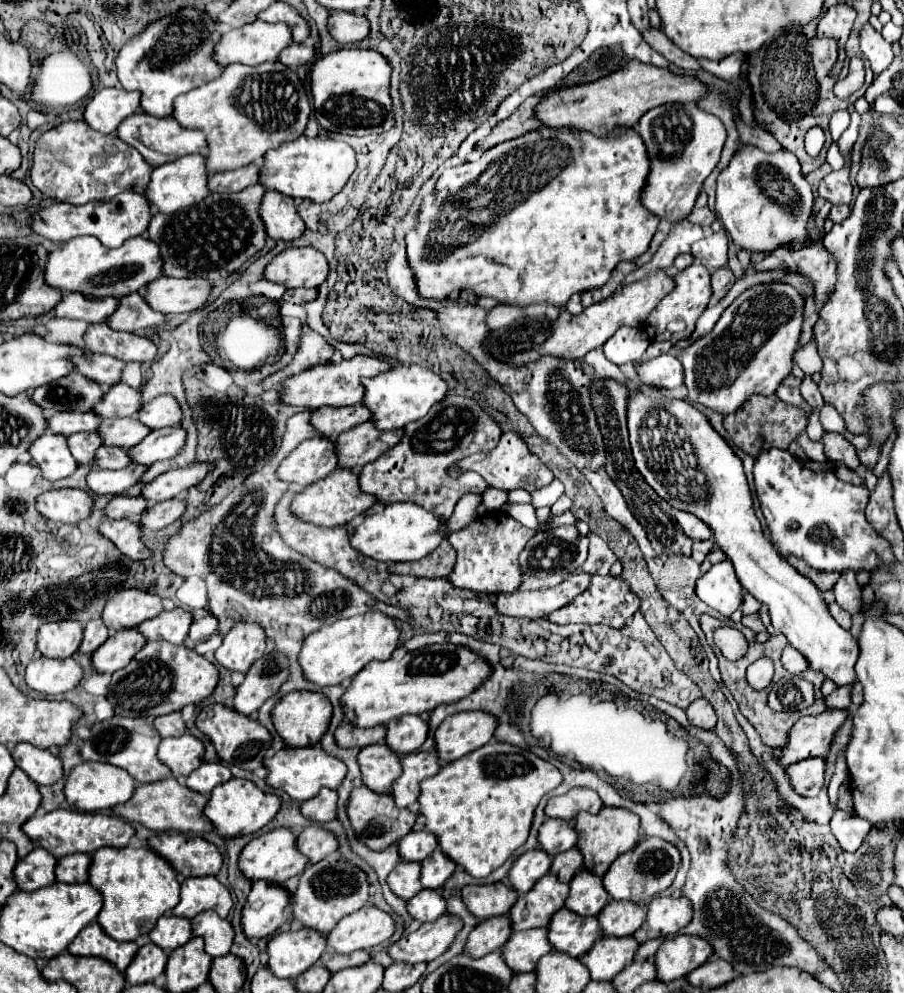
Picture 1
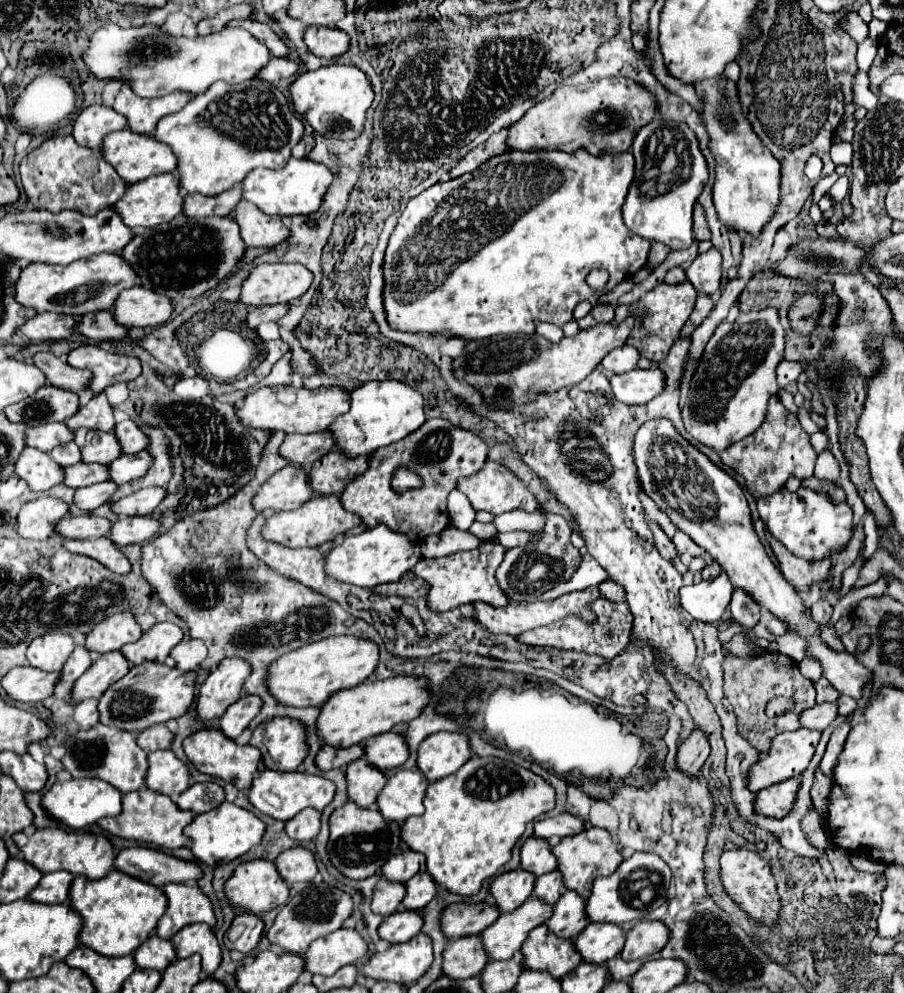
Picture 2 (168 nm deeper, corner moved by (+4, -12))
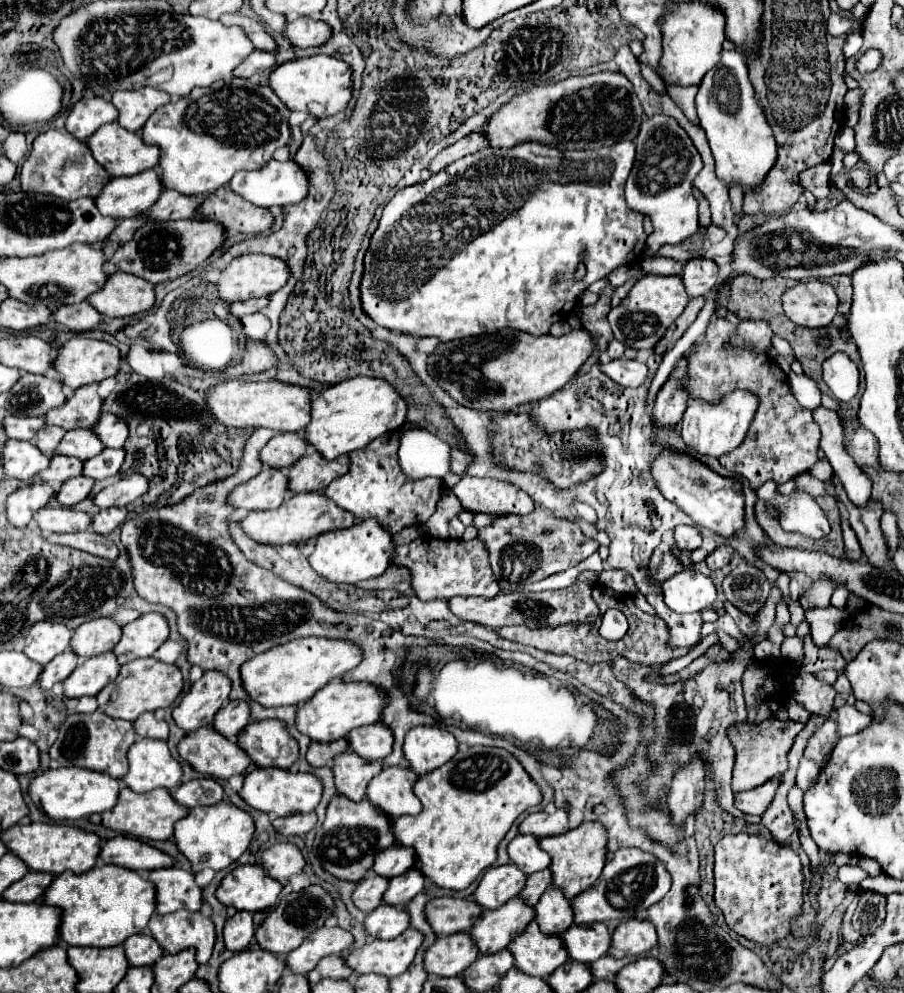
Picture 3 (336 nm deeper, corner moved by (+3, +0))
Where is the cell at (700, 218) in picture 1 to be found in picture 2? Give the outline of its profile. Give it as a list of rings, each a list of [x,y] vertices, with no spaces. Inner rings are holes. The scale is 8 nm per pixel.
[[[697,203],[695,209],[693,209],[693,233],[695,233],[695,239],[697,241],[705,241],[705,239],[711,239],[711,231],[707,227],[707,219],[705,219],[705,213],[703,213],[703,207]]]

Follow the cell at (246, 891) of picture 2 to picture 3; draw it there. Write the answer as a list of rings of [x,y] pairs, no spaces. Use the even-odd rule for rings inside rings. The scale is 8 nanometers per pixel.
[[[240,865],[222,879],[216,897],[226,907],[256,913],[270,909],[276,903],[280,891],[282,883],[270,879],[262,871],[262,865]]]

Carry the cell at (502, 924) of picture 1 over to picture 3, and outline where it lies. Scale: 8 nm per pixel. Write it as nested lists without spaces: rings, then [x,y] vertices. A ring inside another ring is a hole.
[[[468,933],[440,935],[436,943],[424,955],[424,967],[432,975],[440,977],[456,977],[462,975],[474,959],[478,959],[480,951]]]

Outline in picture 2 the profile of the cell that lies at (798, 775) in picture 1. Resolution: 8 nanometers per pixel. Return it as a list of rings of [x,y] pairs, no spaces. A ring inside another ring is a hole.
[[[789,779],[785,783],[773,785],[761,793],[757,793],[755,803],[753,803],[755,813],[765,815],[765,817],[775,817],[775,819],[785,817],[793,807],[797,787],[799,787],[799,781]]]

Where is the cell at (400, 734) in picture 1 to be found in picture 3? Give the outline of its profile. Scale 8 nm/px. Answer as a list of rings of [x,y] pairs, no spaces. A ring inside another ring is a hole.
[[[372,723],[350,731],[348,741],[352,749],[364,759],[378,761],[392,753],[394,735],[390,735],[390,727],[382,727],[382,723]]]

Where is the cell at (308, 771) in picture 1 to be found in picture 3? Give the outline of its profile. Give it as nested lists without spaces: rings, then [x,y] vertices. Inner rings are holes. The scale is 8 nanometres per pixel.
[[[256,767],[246,775],[240,797],[254,809],[270,813],[274,817],[288,817],[294,813],[306,813],[316,809],[322,797],[322,781],[314,773],[292,773],[278,767]]]

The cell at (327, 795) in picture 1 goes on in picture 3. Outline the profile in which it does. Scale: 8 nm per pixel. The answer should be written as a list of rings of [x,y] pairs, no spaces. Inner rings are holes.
[[[316,811],[310,813],[298,813],[298,815],[288,815],[286,819],[274,819],[272,825],[276,827],[278,833],[282,835],[306,835],[308,831],[314,829],[316,825]]]

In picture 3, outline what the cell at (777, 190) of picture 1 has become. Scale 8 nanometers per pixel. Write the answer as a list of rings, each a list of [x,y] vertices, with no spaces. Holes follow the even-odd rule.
[[[722,51],[720,63],[704,75],[696,95],[696,111],[716,161],[718,179],[722,179],[726,187],[740,187],[744,191],[758,189],[774,167],[778,147],[774,133],[762,115],[762,107],[756,103],[746,59],[740,51]]]

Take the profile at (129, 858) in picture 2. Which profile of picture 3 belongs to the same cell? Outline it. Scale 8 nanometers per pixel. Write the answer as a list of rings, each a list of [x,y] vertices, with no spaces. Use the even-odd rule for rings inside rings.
[[[118,835],[106,841],[106,845],[100,851],[100,859],[104,863],[120,865],[138,873],[174,865],[174,859],[168,853],[126,835]]]

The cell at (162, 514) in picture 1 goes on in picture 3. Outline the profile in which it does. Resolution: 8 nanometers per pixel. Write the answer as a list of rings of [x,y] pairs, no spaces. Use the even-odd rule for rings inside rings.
[[[110,507],[110,509],[102,509],[100,513],[96,513],[92,517],[92,529],[96,533],[102,533],[102,535],[110,535],[116,527],[120,527],[124,523],[124,519],[128,517],[128,511],[126,509],[120,509],[120,507]]]

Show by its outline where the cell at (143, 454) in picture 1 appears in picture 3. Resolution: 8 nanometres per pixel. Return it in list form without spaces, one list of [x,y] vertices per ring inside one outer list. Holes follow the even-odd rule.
[[[104,449],[96,457],[84,461],[84,475],[92,479],[116,477],[126,459],[126,449]]]

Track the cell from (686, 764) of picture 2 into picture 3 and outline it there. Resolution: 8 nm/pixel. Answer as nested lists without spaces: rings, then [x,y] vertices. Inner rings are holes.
[[[690,759],[686,767],[680,767],[674,773],[670,785],[668,809],[674,825],[684,823],[690,813],[696,813],[700,809],[702,791],[704,791],[704,765],[700,759]]]

